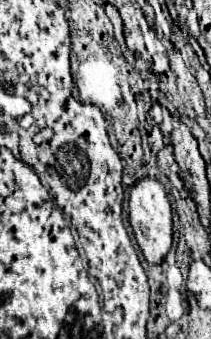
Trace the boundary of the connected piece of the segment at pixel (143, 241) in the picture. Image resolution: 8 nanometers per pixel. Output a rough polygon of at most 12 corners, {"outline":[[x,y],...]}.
{"outline":[[142,177],[130,191],[130,225],[148,263],[172,245],[164,185]]}

